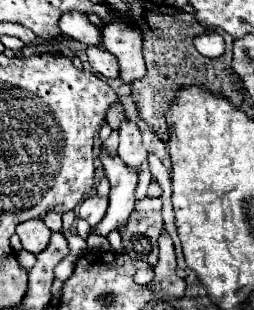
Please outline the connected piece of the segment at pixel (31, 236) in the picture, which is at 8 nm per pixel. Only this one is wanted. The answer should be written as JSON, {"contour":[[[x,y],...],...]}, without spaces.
{"contour":[[[32,218],[32,220],[26,220],[26,222],[18,224],[16,234],[20,236],[24,250],[28,250],[32,254],[38,254],[40,250],[44,250],[48,246],[48,240],[50,240],[52,232],[46,228],[46,224],[40,218]]]}

